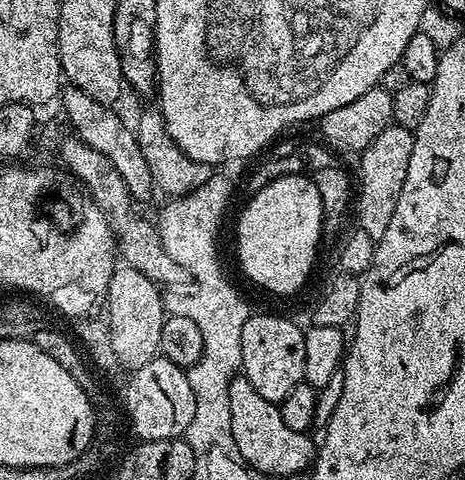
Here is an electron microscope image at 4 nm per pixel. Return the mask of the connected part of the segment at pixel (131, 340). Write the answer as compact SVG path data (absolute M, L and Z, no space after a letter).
M125 264L115 265L112 280L106 289L104 307L105 321L109 323L111 340L108 349L118 357L120 365L126 372L144 368L153 358L159 357L162 345L160 332L164 328L164 320L168 310L162 307L162 294L158 283L148 280L144 272L136 272L136 268Z

